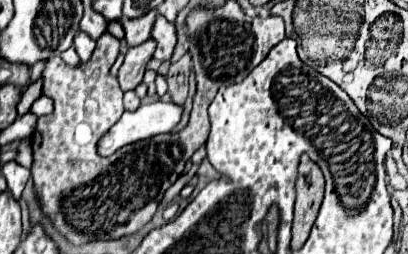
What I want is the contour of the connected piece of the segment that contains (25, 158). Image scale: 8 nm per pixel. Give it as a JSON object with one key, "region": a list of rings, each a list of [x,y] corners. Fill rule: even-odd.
{"region":[[[20,144],[18,146],[18,156],[16,156],[16,162],[20,162],[22,166],[26,166],[26,168],[32,168],[32,148],[30,148],[30,144]]]}

